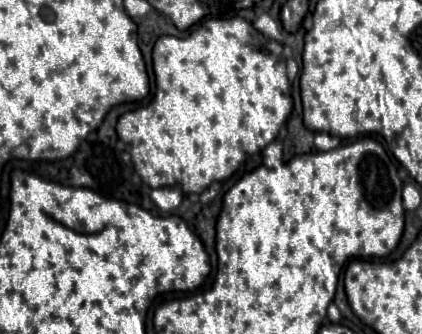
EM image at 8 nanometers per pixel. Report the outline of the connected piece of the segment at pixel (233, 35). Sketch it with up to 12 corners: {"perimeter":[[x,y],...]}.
{"perimeter":[[242,17],[158,37],[116,131],[152,189],[202,193],[292,111]]}

